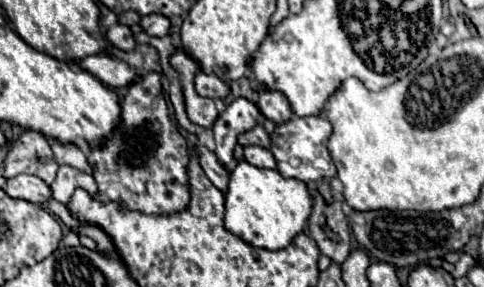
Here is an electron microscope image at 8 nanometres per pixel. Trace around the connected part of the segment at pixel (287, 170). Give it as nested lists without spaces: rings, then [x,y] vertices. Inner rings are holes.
[[[292,117],[284,125],[278,125],[272,133],[272,147],[270,151],[274,153],[278,161],[278,171],[284,177],[294,177],[304,183],[316,181],[316,179],[330,179],[336,176],[336,167],[328,153],[328,137],[332,133],[332,125],[324,117]],[[292,157],[298,157],[302,161],[300,167],[292,167],[288,161]]]

